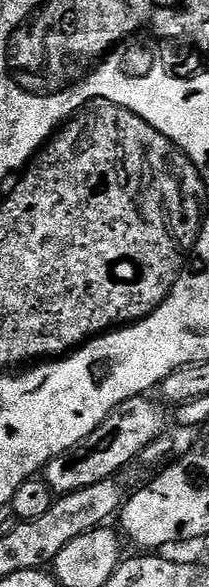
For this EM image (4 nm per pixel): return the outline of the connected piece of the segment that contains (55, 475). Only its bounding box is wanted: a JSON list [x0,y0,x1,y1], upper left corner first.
[43,396,167,496]

